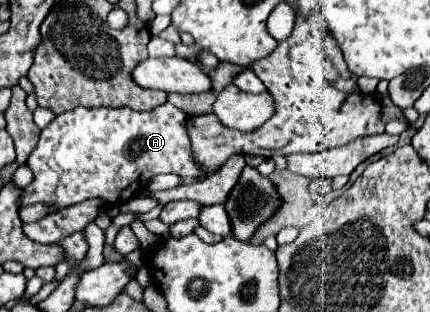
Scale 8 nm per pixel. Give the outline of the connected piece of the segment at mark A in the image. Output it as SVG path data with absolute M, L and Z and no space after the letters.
M164 103L154 107L152 111L132 111L128 107L76 107L56 119L42 131L38 147L30 153L26 165L34 173L34 181L22 189L20 207L44 203L50 213L66 209L70 205L78 205L86 199L100 199L104 205L120 205L140 193L146 191L146 183L158 173L176 173L180 177L204 179L210 173L194 161L192 143L186 131L186 113L180 113L174 105Z

